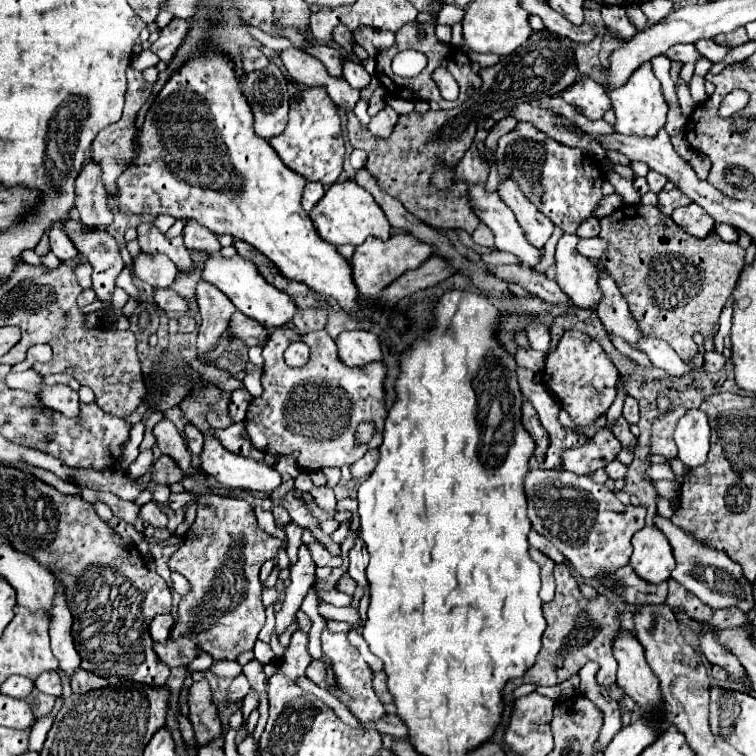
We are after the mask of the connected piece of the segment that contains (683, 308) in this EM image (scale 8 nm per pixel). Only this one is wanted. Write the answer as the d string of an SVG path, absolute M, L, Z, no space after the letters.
M643 204L619 208L613 214L601 218L599 236L609 238L609 250L601 256L601 262L627 298L629 310L641 324L643 334L663 338L675 348L681 360L691 364L691 360L697 356L697 344L693 342L693 336L699 332L705 340L713 340L719 332L721 310L725 308L731 290L735 288L737 276L745 266L745 248L741 248L737 242L725 242L717 232L711 232L711 236L705 238L691 236L683 232L683 228L675 226L673 220L657 206Z

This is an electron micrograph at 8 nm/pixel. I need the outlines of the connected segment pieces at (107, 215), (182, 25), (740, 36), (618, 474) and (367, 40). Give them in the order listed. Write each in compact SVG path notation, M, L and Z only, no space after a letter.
M89 160L83 166L83 170L79 172L77 180L75 180L75 208L79 210L81 222L87 228L101 228L101 230L105 230L105 226L113 220L113 212L107 206L107 202L109 202L109 194L107 194L103 182L101 182L101 164L97 164L95 160Z
M173 18L165 28L161 28L159 32L159 38L151 44L151 50L163 60L163 62L169 62L175 54L175 50L179 48L183 36L187 34L187 20L183 18Z
M735 28L735 32L729 32L729 34L723 34L723 36L715 36L713 40L717 40L719 44L725 44L725 46L741 46L741 44L749 42L745 28Z
M613 460L611 464L607 464L607 466L605 466L605 470L607 470L609 478L613 478L613 480L623 478L623 476L627 474L627 466L625 466L625 464L621 464L619 460Z
M359 28L357 32L353 32L353 38L355 38L357 44L361 44L361 46L367 50L369 58L375 58L375 56L377 56L377 50L375 50L373 44L371 44L371 40L373 40L373 30L369 30L369 28Z

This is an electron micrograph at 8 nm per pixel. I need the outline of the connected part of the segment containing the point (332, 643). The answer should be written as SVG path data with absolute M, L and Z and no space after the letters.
M323 630L321 634L321 642L323 642L323 654L331 660L333 664L333 670L335 670L335 676L337 676L337 684L341 688L339 696L341 696L341 702L363 722L363 724L369 724L369 722L375 722L379 718L385 716L385 708L381 704L381 700L377 698L375 690L373 690L373 670L369 668L369 664L361 658L361 654L357 652L357 648L353 644L349 644L347 640L347 634L341 632L341 634L329 634L327 630Z

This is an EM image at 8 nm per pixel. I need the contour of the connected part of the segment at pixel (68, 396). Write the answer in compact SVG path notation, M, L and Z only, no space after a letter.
M41 384L37 396L41 398L41 402L65 416L75 416L79 414L79 396L73 388L65 386L65 384L53 384L53 386L47 386L47 384Z

